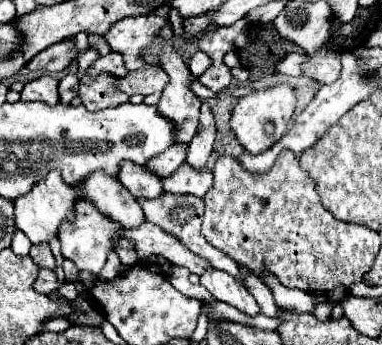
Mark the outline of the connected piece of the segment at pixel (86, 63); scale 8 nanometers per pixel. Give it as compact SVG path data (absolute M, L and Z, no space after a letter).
M88 46L86 50L82 50L80 54L78 54L78 79L82 78L84 74L86 74L86 70L96 62L100 58L100 54L98 54L98 50L94 50L92 46Z

